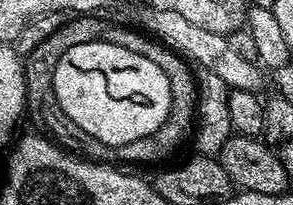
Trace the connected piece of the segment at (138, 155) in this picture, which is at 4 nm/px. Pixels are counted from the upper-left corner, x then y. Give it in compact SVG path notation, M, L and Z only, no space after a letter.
M110 22L108 32L104 32L102 40L110 42L114 46L126 46L126 50L134 50L134 54L142 54L142 58L150 58L150 62L154 62L154 66L158 66L162 70L162 74L166 74L166 78L170 78L172 105L166 122L162 122L162 126L158 126L158 130L154 130L154 134L150 134L146 138L138 138L138 142L126 142L128 148L124 146L124 152L116 152L117 146L96 148L96 161L113 166L156 164L159 160L164 160L167 156L174 155L183 146L184 139L187 136L189 139L196 119L198 76L195 71L192 73L193 65L185 60L183 56L179 56L172 49L166 47L165 44L161 44L159 39L153 38L135 27L133 28L123 28L118 22Z

